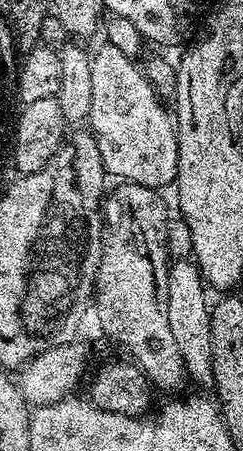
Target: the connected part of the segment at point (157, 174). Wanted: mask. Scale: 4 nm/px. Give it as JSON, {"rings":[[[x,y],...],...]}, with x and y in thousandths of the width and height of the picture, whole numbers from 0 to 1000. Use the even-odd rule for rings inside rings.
{"rings":[[[416,98],[416,104],[407,104],[399,113],[387,109],[366,131],[366,140],[374,142],[374,248],[366,251],[358,271],[374,282],[374,293],[399,304],[407,346],[432,366],[436,388],[465,392],[469,386],[469,390],[481,392],[481,399],[494,399],[498,404],[551,404],[576,412],[667,417],[663,412],[687,410],[691,404],[700,410],[728,390],[728,282],[716,264],[704,259],[700,246],[695,253],[679,246],[679,235],[663,228],[675,224],[654,215],[646,202],[634,200],[630,184],[613,180],[601,157],[584,153],[584,149],[576,155],[576,151],[564,149],[568,140],[551,135],[551,131],[506,124],[506,115],[490,115],[490,106],[473,106],[444,98]]]}

